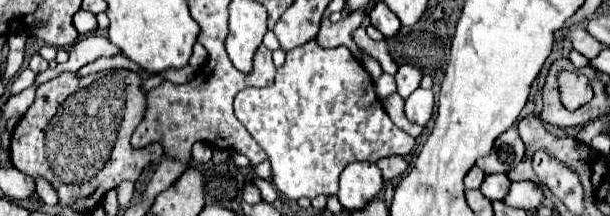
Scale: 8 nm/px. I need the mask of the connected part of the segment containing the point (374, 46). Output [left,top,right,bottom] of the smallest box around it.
[354,27,398,75]

